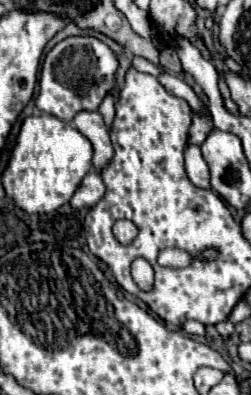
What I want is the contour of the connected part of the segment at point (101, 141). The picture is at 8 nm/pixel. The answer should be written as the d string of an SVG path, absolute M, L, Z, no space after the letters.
M98 110L78 112L74 116L74 126L92 142L92 148L94 148L92 162L94 162L96 170L102 170L110 162L110 158L114 154L114 150L110 148L112 142L110 142L108 128L106 128L106 124L102 120L102 114Z

